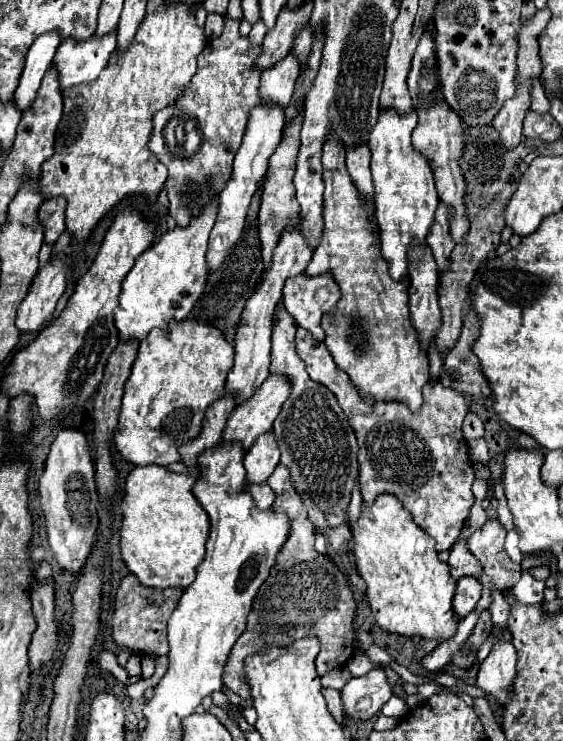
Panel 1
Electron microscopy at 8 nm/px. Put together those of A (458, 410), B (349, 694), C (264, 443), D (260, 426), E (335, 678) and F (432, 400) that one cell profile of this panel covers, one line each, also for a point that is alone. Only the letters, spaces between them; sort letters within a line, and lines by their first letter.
A F
B
C
D
E

